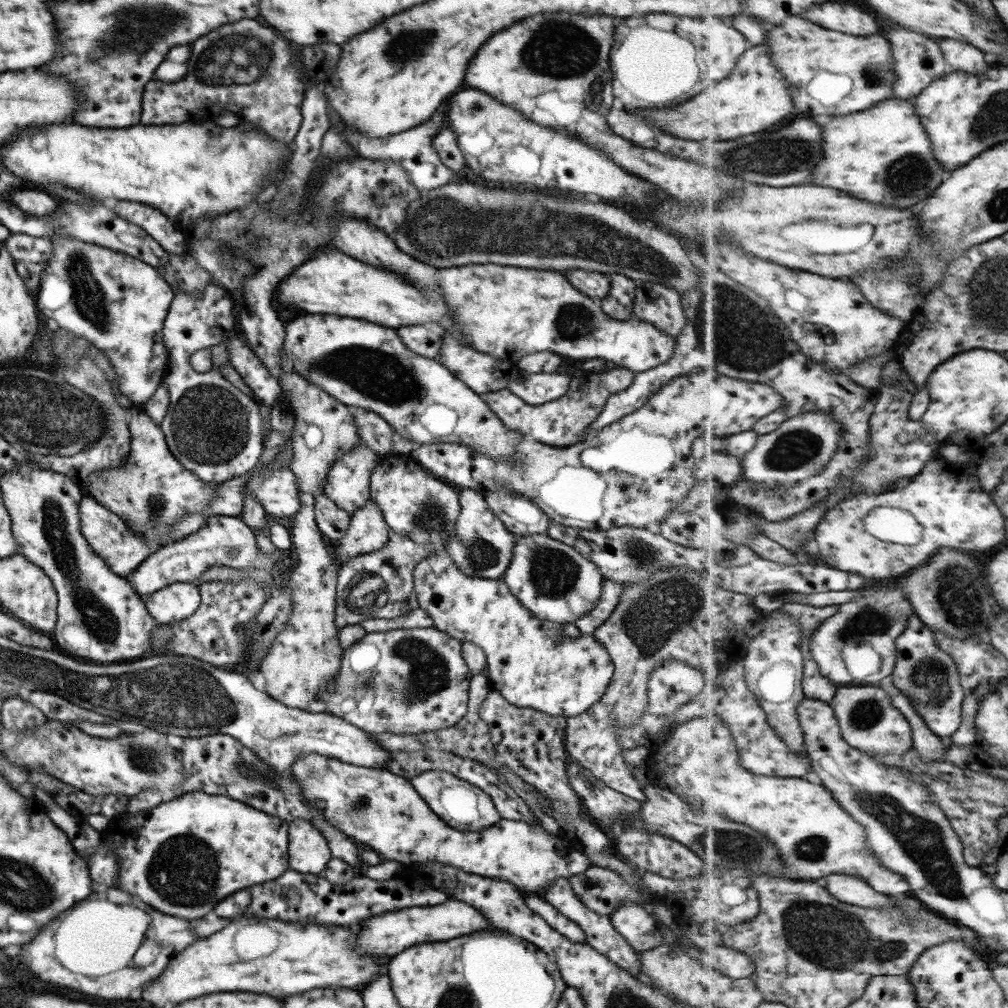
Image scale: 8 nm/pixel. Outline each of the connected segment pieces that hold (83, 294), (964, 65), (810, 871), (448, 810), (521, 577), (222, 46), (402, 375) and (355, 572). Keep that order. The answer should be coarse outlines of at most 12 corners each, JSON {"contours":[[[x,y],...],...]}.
{"contours":[[[49,236],[33,295],[141,407],[166,370],[155,267]],[[954,38],[940,39],[954,70],[984,76],[988,54]],[[719,715],[671,729],[661,770],[693,812],[747,824],[793,878],[910,895],[823,784],[751,774]],[[449,772],[409,784],[447,826],[478,832],[500,819],[485,792]],[[546,534],[516,537],[501,576],[541,620],[597,606],[592,562]],[[260,19],[173,46],[141,125],[221,110],[291,144],[303,83]],[[284,326],[293,371],[415,446],[515,465],[525,437],[395,330]],[[389,529],[338,570],[337,630],[417,608],[413,568],[433,553]]]}

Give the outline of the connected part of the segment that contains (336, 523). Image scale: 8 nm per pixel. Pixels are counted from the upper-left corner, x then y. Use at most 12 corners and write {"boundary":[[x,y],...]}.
{"boundary":[[323,490],[314,502],[314,521],[333,544],[347,530],[350,515]]}

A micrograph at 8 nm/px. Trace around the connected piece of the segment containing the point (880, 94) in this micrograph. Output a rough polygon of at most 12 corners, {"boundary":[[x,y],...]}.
{"boundary":[[789,15],[767,46],[797,110],[895,97],[892,42]]}

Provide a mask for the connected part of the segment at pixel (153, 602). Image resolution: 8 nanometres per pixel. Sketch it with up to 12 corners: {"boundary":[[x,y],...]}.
{"boundary":[[178,582],[143,597],[157,624],[191,616],[198,585]]}

